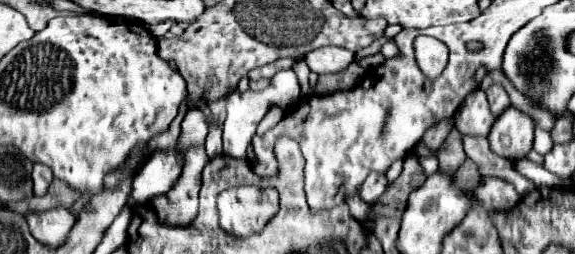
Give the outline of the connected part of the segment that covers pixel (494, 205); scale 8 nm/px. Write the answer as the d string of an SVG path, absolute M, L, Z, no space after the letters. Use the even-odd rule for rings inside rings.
M485 177L483 183L473 189L473 193L479 197L479 201L483 201L485 209L509 209L521 199L511 183L497 177Z

